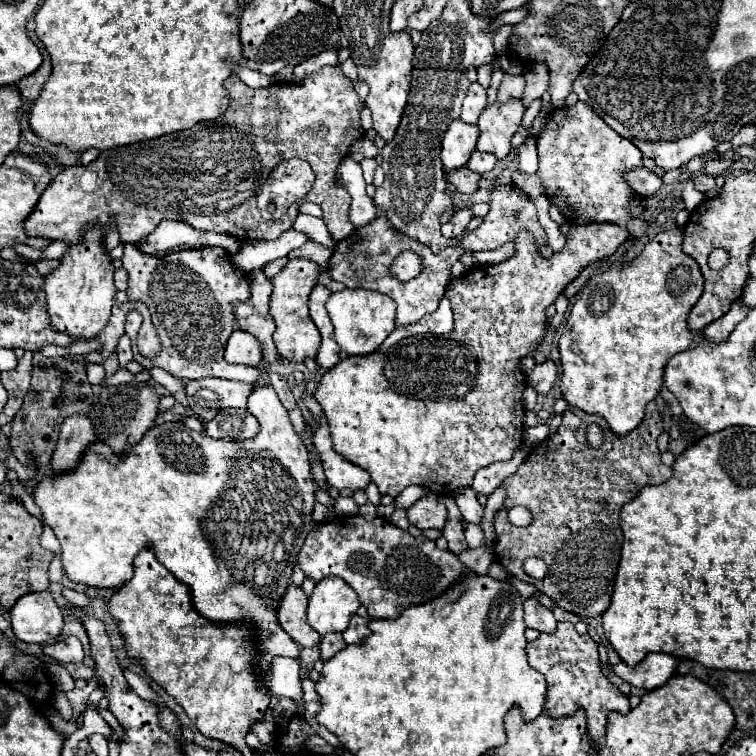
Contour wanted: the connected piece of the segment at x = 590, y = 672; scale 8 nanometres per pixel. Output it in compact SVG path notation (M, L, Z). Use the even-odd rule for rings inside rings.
M564 621L558 623L554 633L540 633L536 641L528 643L526 653L530 665L546 677L546 711L552 717L566 717L582 707L588 717L588 733L592 737L592 743L594 747L602 747L606 735L606 715L610 711L628 713L630 699L602 675L598 661L598 645L594 643L594 639L590 635L580 635L572 623Z

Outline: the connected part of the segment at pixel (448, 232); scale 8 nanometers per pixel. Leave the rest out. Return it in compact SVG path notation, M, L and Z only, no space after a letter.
M458 209L450 217L450 221L446 221L442 225L442 235L446 235L446 237L460 237L460 233L466 229L470 219L472 219L472 211L470 209Z

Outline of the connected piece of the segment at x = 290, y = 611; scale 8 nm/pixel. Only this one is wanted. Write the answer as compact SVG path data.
M288 585L286 593L280 599L280 607L276 609L276 617L280 627L300 645L312 647L320 641L320 635L306 621L308 597L298 585Z

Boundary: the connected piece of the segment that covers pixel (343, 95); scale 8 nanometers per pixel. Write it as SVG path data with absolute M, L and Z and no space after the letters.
M340 65L324 67L316 71L316 75L310 75L300 83L280 81L264 89L252 89L244 85L236 75L230 75L224 81L224 87L230 93L230 107L216 121L196 123L188 131L170 133L158 139L106 149L90 165L64 167L46 187L40 201L36 203L36 209L24 221L24 231L30 237L44 237L50 241L58 239L70 243L80 241L82 231L88 223L106 227L110 223L108 217L116 215L122 243L142 241L148 233L156 229L160 219L180 219L196 229L228 233L238 237L240 241L276 239L280 233L268 233L268 221L260 217L260 211L256 207L258 185L268 179L268 173L282 159L300 157L308 161L312 165L312 171L316 173L314 187L304 199L314 201L322 207L324 223L338 241L348 237L354 231L354 225L348 219L350 199L348 193L336 185L336 169L348 155L348 147L352 145L352 141L364 135L364 127L360 123L360 111L364 109L364 101L354 91L352 81L342 73Z

